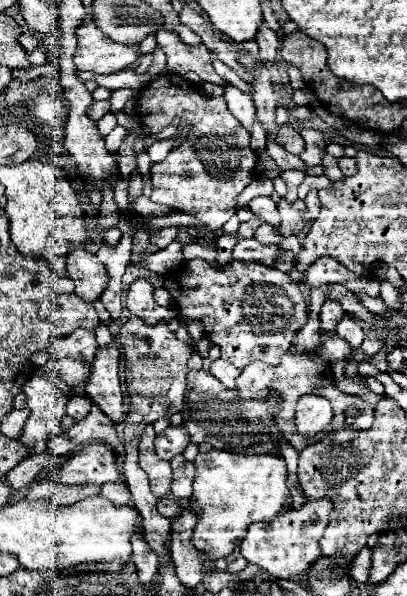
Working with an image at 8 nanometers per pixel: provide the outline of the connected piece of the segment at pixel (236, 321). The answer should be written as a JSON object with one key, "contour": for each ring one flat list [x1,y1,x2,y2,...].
{"contour":[[193,259,175,269,171,273,171,279,165,281,165,287,177,301,181,315,187,321,199,319,205,325,205,335,209,337,209,341,221,347,221,357,233,363,237,369,245,369,255,359,265,361,269,365,277,365,281,355,287,353,289,347,293,345,293,337,297,335,297,331,309,319,307,303,297,283,289,275,261,263,231,261,225,267,213,267,203,259]]}

